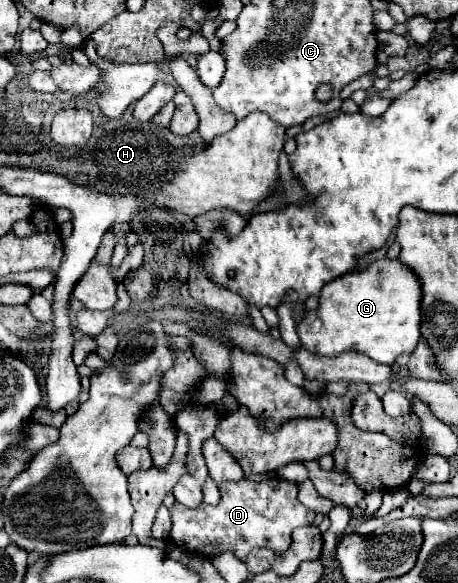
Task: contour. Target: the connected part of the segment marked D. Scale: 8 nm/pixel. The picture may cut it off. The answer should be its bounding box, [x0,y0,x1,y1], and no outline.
[170,477,316,561]

